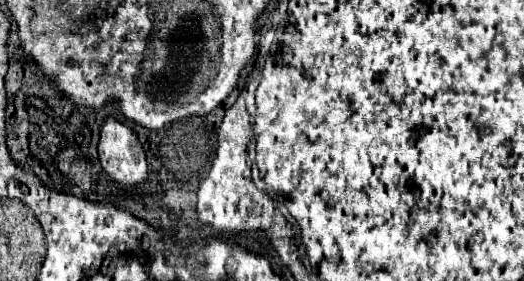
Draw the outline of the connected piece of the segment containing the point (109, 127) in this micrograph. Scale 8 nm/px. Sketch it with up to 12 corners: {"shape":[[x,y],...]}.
{"shape":[[113,116],[99,160],[121,184],[141,184],[147,158],[137,132]]}

